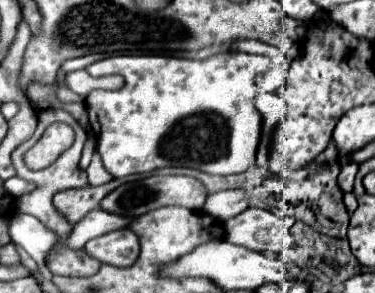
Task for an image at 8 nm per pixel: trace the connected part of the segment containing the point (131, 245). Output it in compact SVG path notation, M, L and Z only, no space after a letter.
M123 228L99 236L97 240L89 240L85 250L103 264L131 266L139 256L139 240L131 230Z

